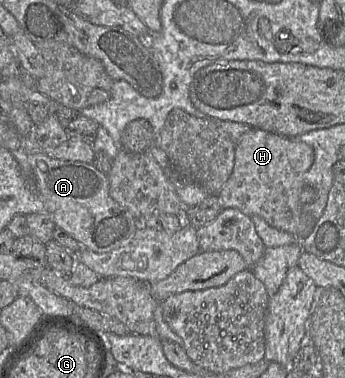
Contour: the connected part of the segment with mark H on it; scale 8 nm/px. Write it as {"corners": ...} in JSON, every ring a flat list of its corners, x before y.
{"corners":[[252,128,235,146,233,171,218,200,222,208,236,208,249,217,257,215,270,226,292,234,299,242,313,231,319,219,303,210,300,194,305,186,304,175,314,162,313,148,296,138]]}

